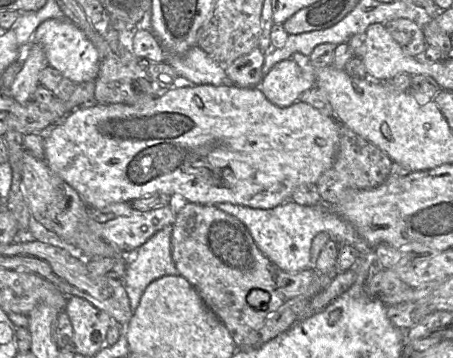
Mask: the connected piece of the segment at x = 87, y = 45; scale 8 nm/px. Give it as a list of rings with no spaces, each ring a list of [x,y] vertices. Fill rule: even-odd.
[[[58,19],[45,20],[35,30],[32,43],[43,48],[49,66],[57,69],[74,83],[92,81],[97,77],[103,56],[100,56],[97,48],[74,23]]]

